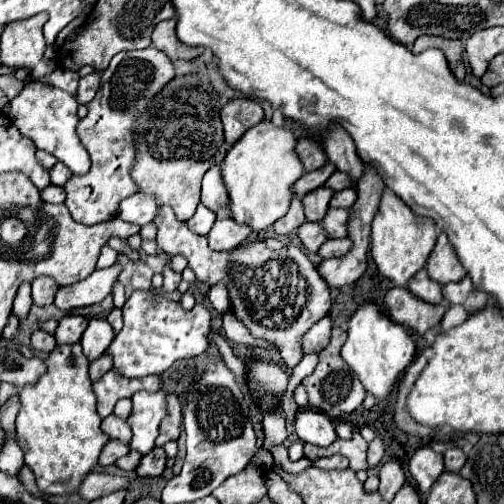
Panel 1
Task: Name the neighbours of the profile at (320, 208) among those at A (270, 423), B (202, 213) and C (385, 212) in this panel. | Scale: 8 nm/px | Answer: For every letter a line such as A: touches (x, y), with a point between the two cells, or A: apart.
A: apart
B: apart
C: apart

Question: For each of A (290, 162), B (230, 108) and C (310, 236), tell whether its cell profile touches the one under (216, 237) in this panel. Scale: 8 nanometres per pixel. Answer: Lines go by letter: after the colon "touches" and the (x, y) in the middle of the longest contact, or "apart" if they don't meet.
A: touches (242, 223)
B: apart
C: apart

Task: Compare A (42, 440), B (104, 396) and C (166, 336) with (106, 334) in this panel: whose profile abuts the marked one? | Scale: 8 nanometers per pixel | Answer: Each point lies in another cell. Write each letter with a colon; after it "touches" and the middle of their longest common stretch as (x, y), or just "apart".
A: touches (83, 353)
B: apart
C: touches (111, 343)

